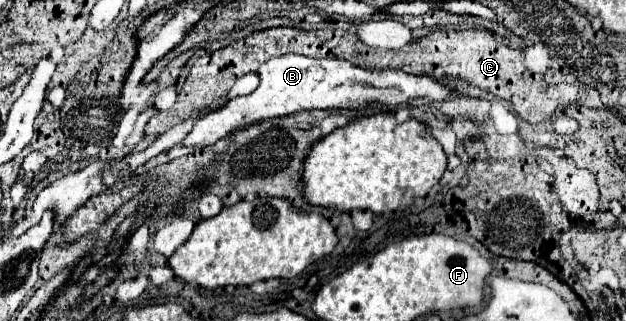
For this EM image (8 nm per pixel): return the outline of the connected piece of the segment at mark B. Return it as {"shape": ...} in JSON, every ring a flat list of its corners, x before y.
{"shape":[[285,54,271,58,267,64,263,64,257,70,261,82,257,90,249,96,237,96,227,102,221,110,215,110,213,114,205,114,199,118,193,126,193,130,183,138,183,142,175,144,171,150,159,154,159,158,151,158,145,166,141,166,135,174,141,176,149,170,153,170,159,164,171,162,179,156,193,154,199,148,205,148,209,144,215,144,217,140,229,136,231,132,249,126,251,122,267,120,267,118,277,118,277,116,287,116,295,114,301,110,331,110,331,108,361,108,369,104,385,104,385,106,399,106,399,104,409,104,409,106,425,106,441,100,449,100,455,96,463,96,455,88,445,86,443,82,429,78,429,76,413,76,403,70,365,70,359,68,347,60,337,60,337,58,307,58,299,54]]}

